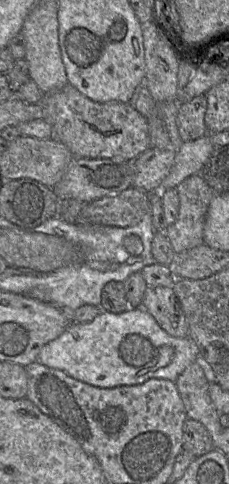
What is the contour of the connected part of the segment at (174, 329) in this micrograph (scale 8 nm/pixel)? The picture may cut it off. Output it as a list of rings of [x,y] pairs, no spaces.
[[[147,286],[142,308],[147,310],[169,335],[188,337],[187,320],[172,287]]]

